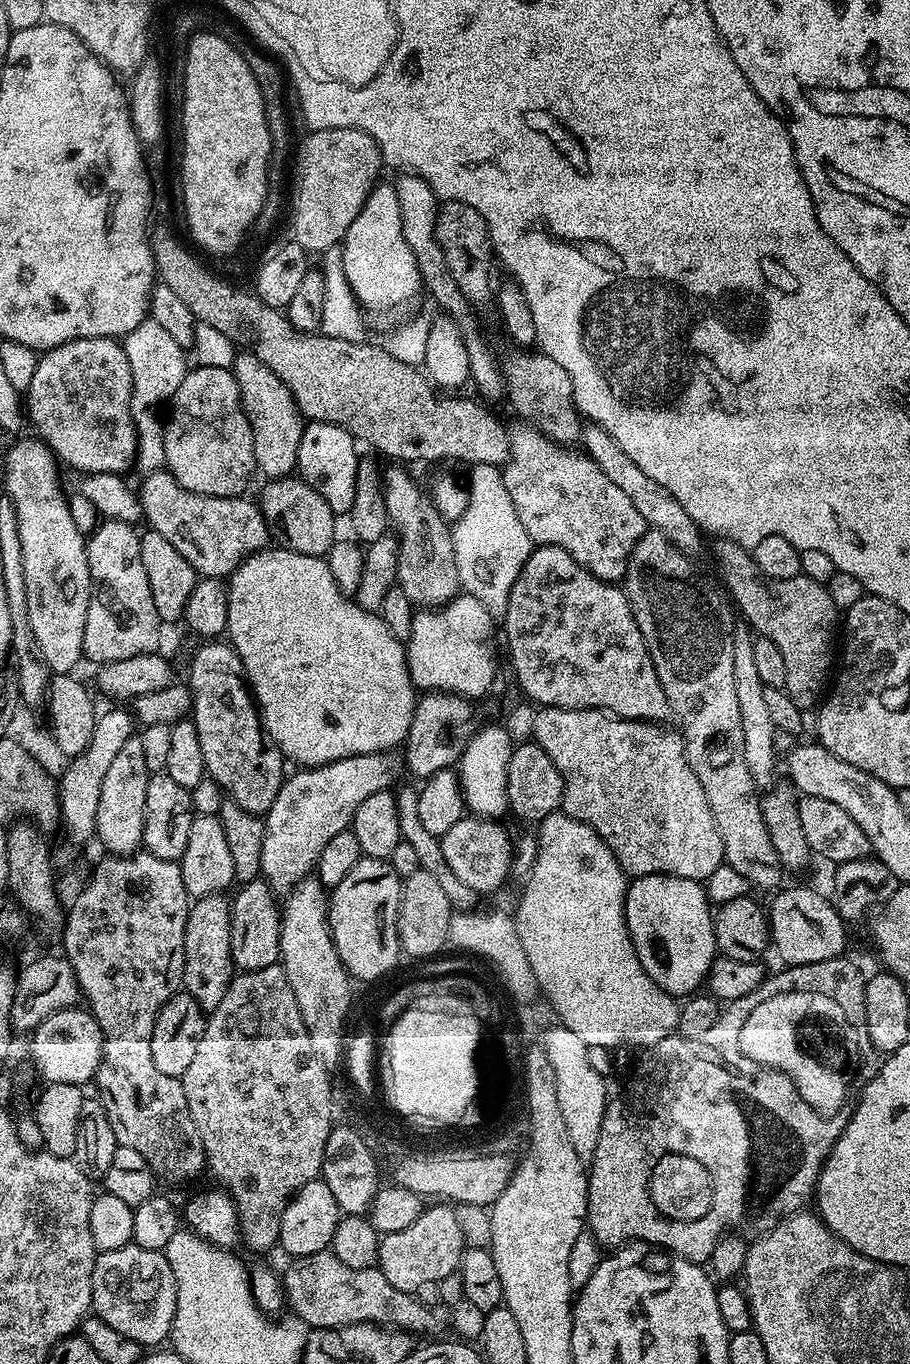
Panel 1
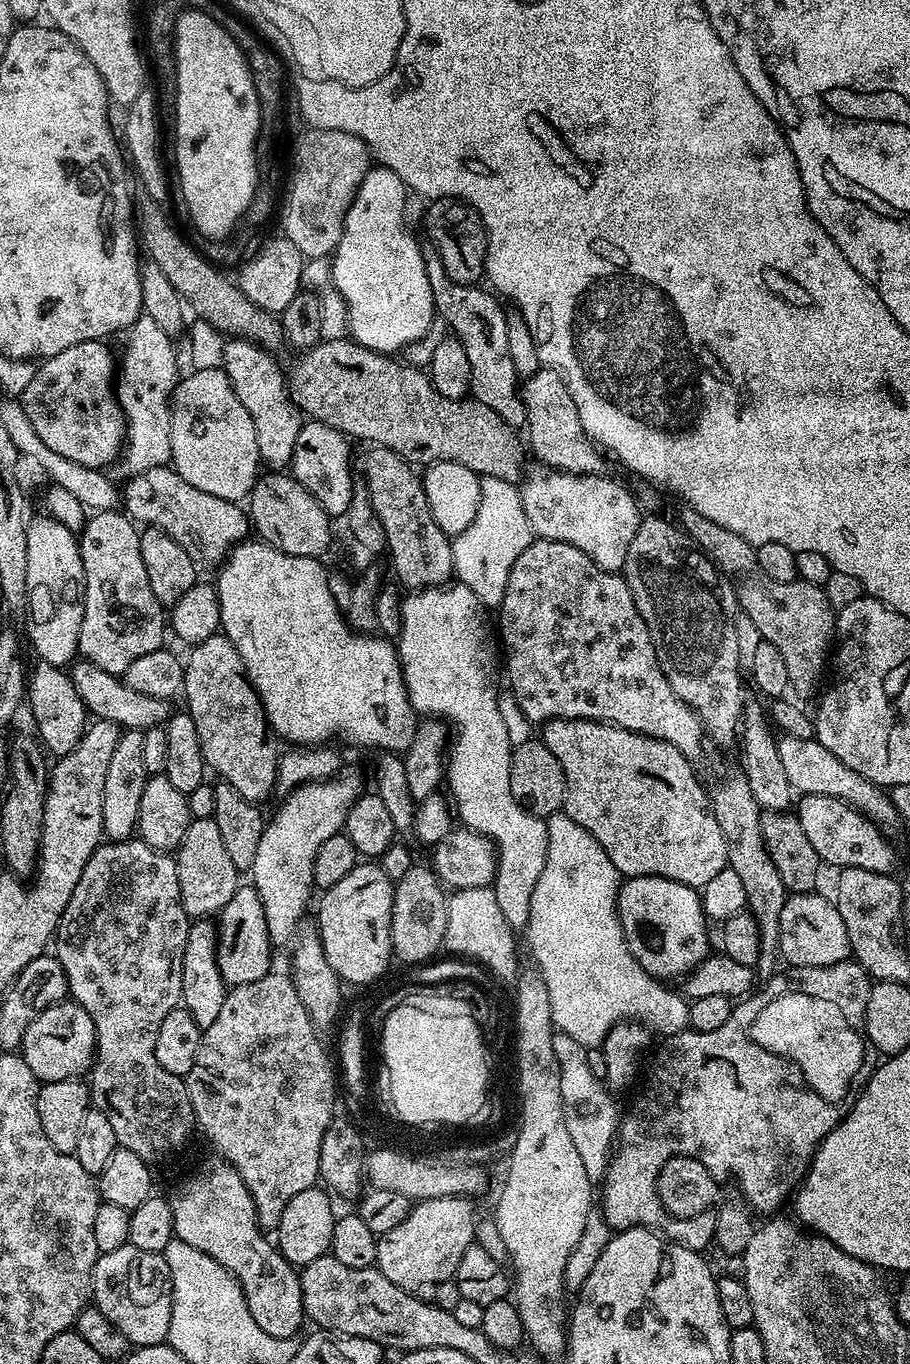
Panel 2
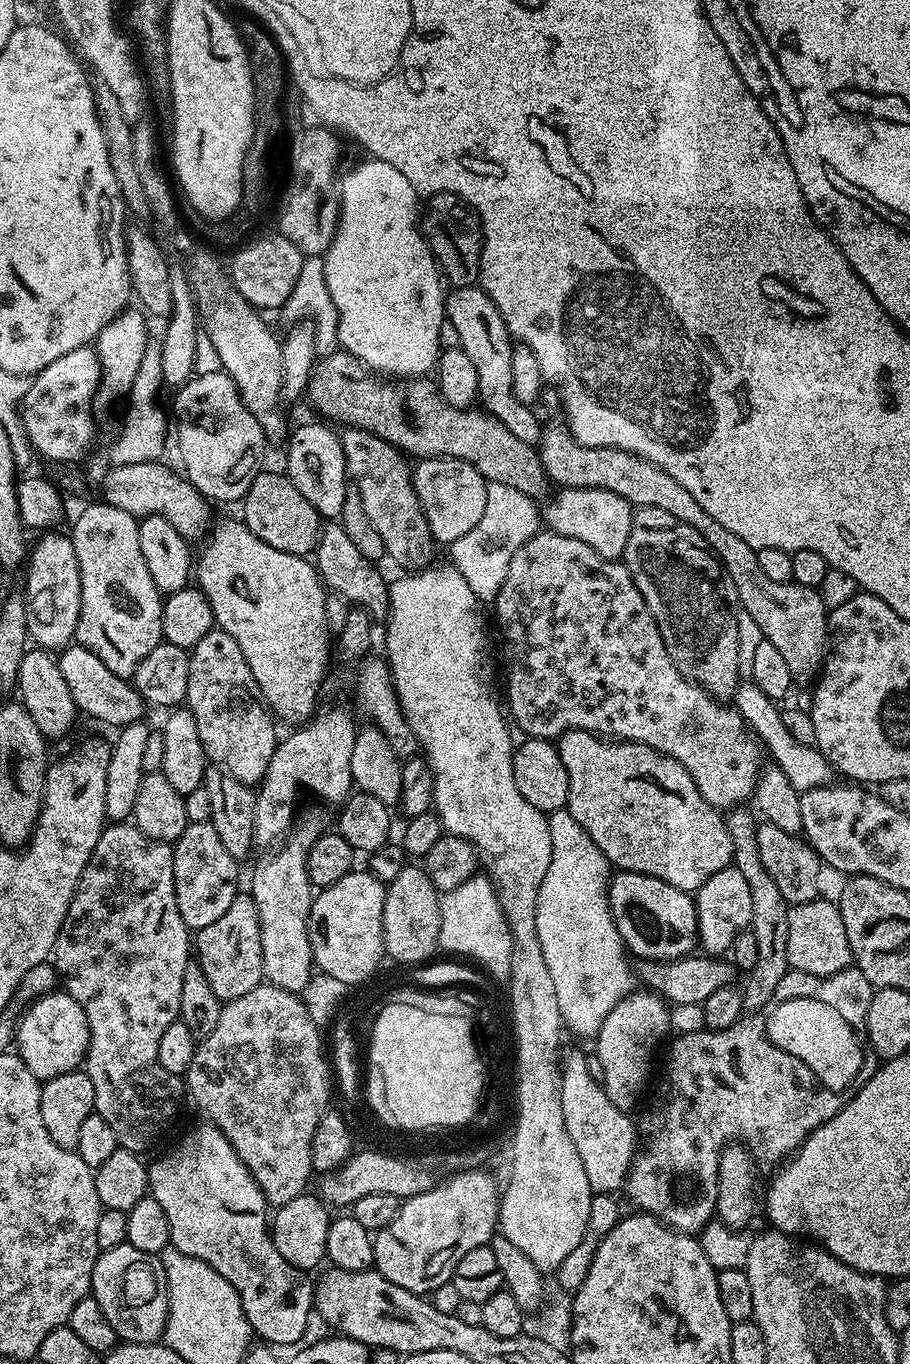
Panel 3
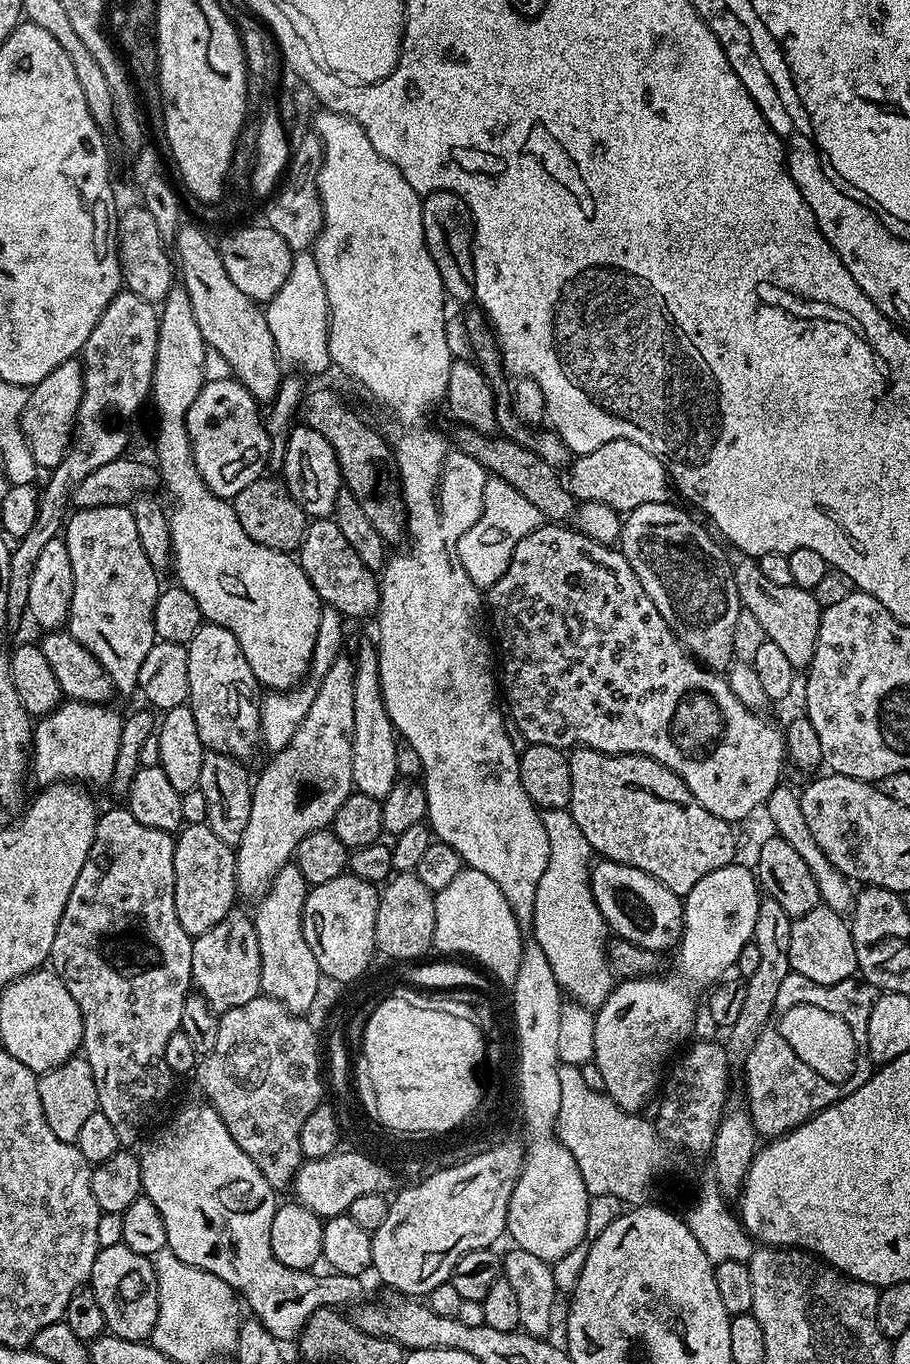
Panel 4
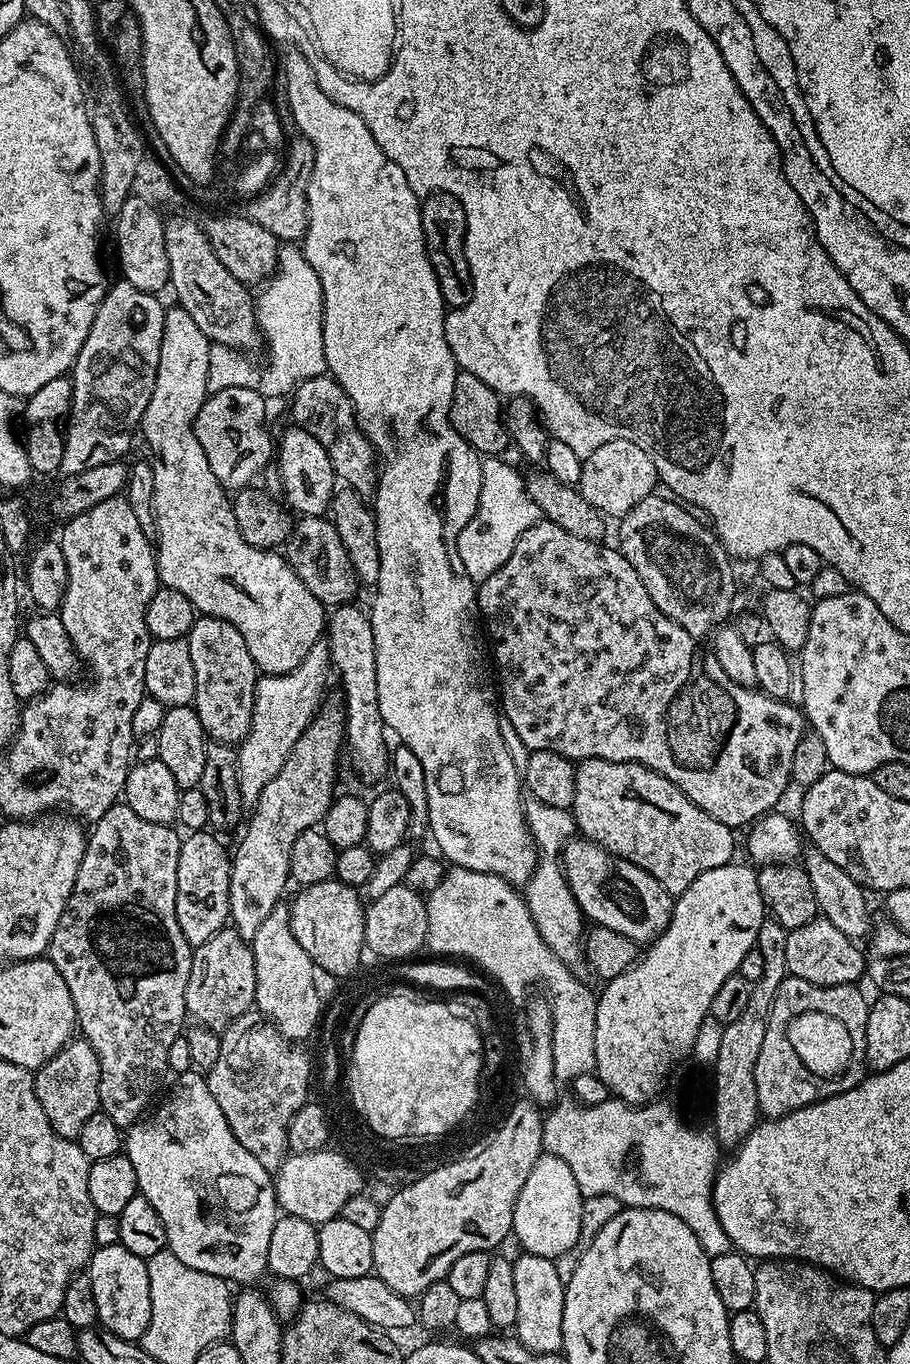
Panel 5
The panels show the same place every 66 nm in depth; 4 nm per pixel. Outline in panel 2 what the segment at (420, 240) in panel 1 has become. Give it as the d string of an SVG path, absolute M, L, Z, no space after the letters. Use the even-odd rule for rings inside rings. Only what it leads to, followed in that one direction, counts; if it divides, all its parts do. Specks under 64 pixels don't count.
M431 246L421 247L420 253L426 266L426 278L430 281L430 294L434 294L436 315L448 323L451 335L462 342L462 350L466 350L466 358L470 362L471 399L482 402L482 406L490 406L502 422L520 430L528 423L526 406L520 396L518 377L514 370L514 361L510 358L506 339L506 318L508 312L505 305L491 291L475 292L475 287L459 284L446 274L446 266L442 266L442 258L438 258L436 249Z

